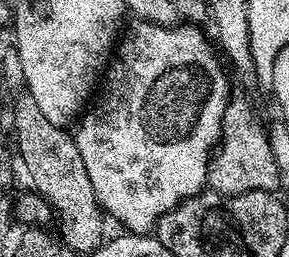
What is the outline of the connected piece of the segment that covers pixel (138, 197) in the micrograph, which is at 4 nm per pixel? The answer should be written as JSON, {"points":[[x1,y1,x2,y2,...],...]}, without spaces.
{"points":[[135,19,134,25,130,29,127,27,121,33,120,39,124,41,124,46,116,46,113,59,109,61,108,67,112,69,112,74,118,74,120,78,128,78,128,100,132,100,132,104,128,106,128,112,132,116,138,116,136,120,128,120,128,122,136,122,126,126,126,122,114,122,114,134,112,134,112,156,114,160,110,160,110,132,112,132,112,114,110,112,98,112,98,120,90,120,88,130,84,132,73,133,76,146,80,150,80,158,84,158,84,166,88,169,88,178,92,178,92,190,96,190,96,198,103,213,108,214,114,220,119,220,123,224,125,231,130,234,150,234,155,231,158,219,164,214,168,214,168,210,172,210,177,204,183,204,189,200,191,196,197,196,199,192,207,187,206,171,210,168,210,158,218,143,222,139,222,123,224,122,224,110,227,102,232,99,232,91,230,92,230,84,226,81,227,69,218,65,220,61,219,53,216,51,215,45,206,41,206,36,198,28,182,28,183,26,171,26,168,24,153,24,147,20]]}

